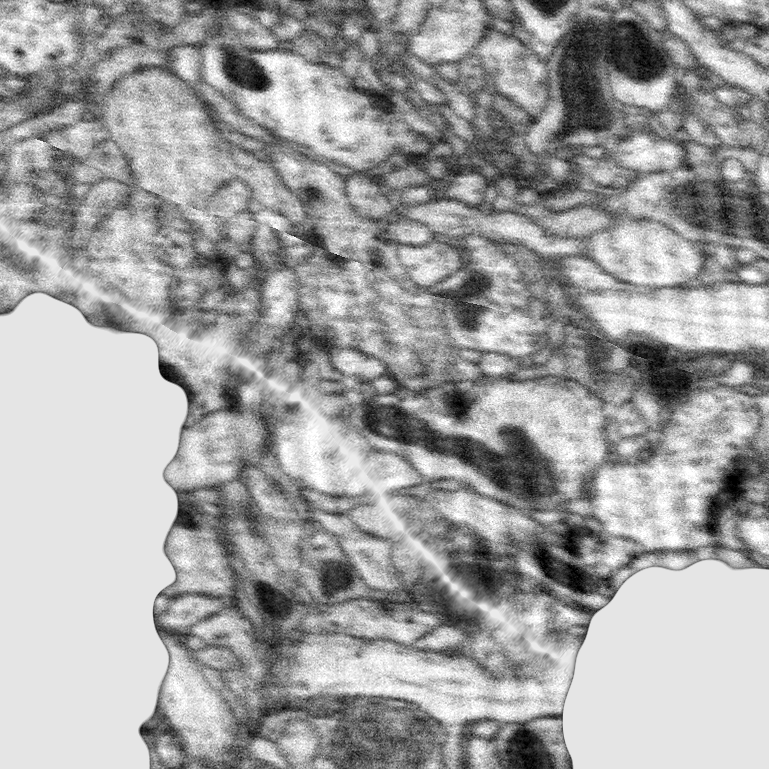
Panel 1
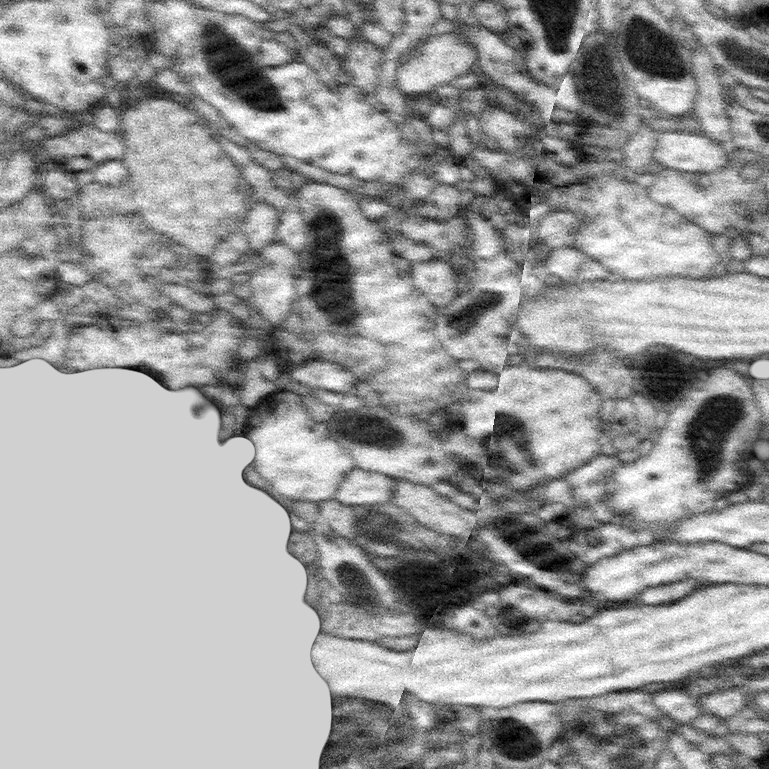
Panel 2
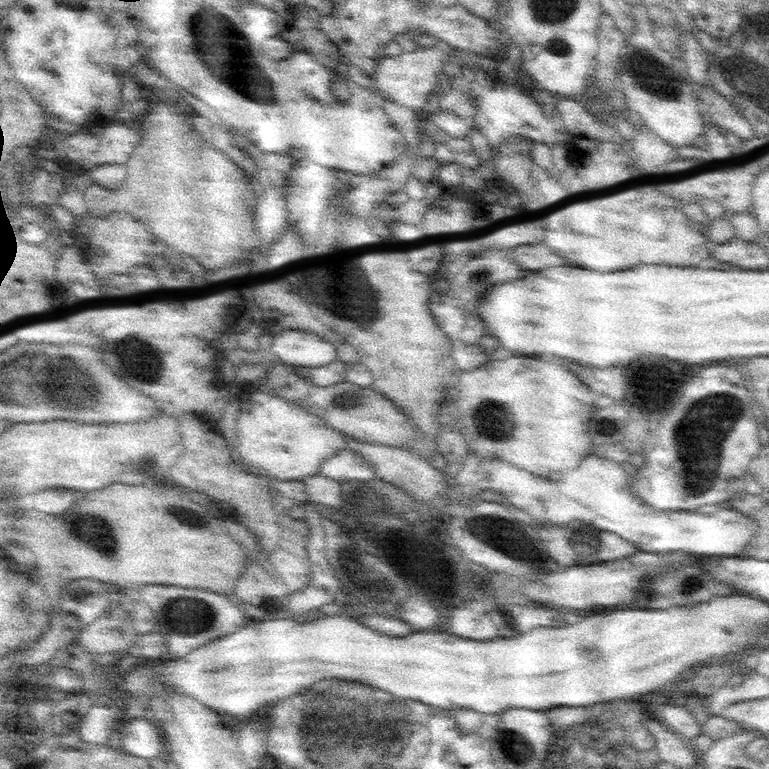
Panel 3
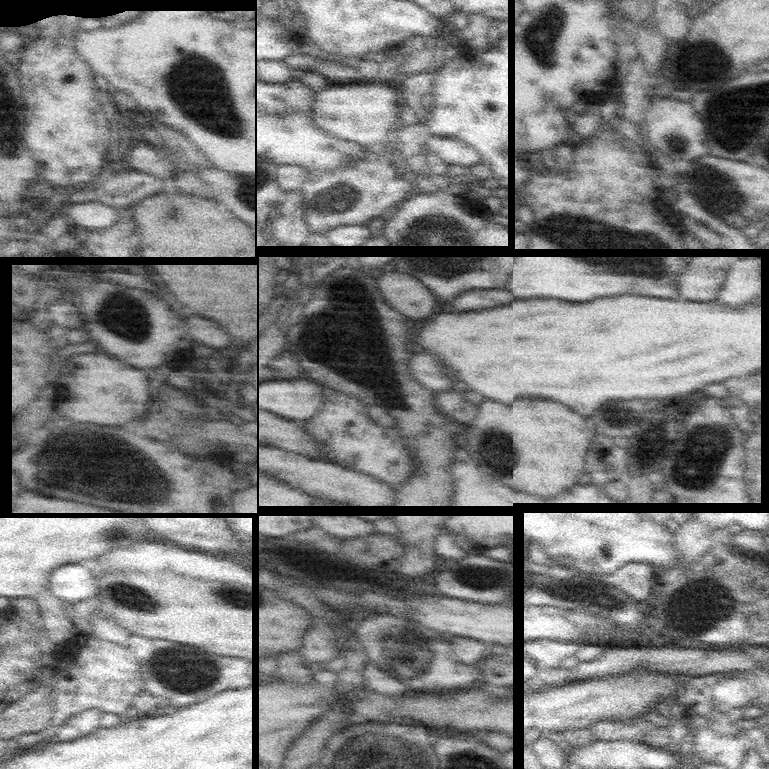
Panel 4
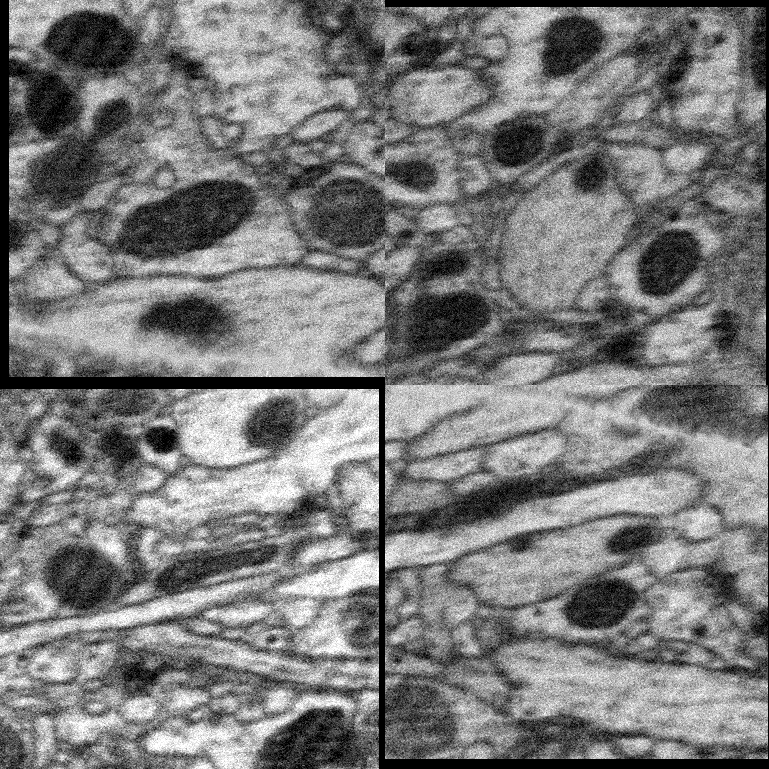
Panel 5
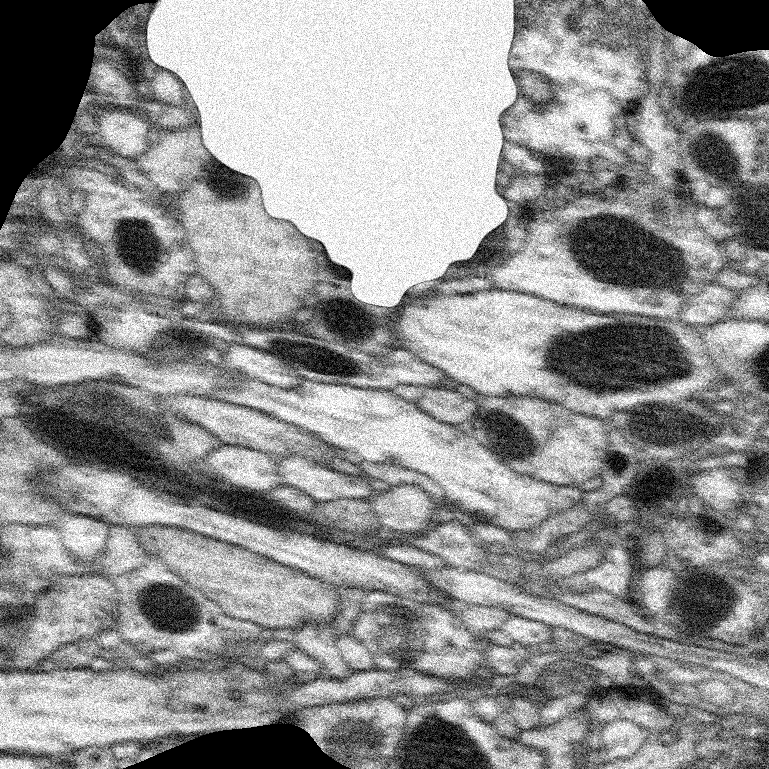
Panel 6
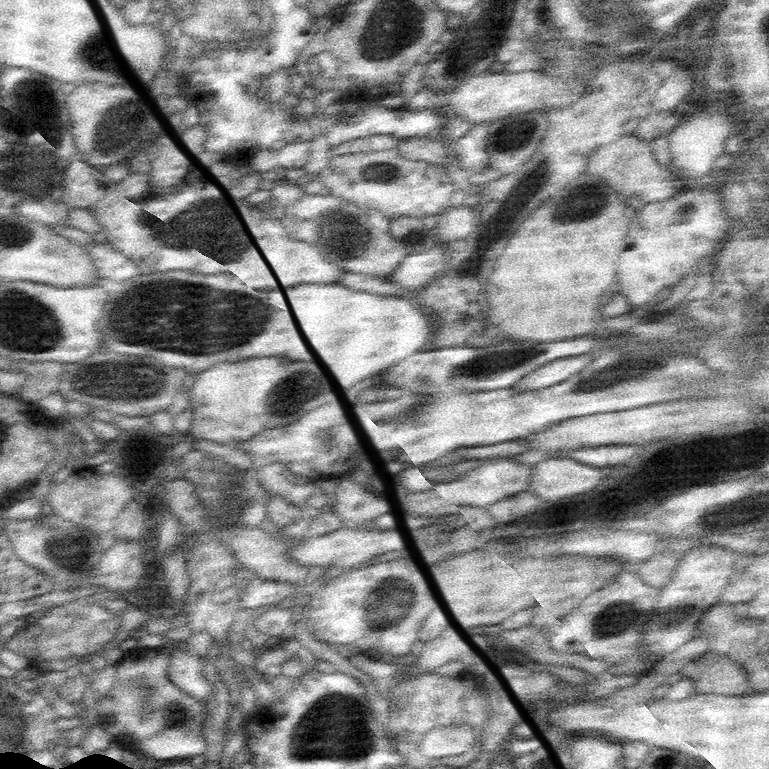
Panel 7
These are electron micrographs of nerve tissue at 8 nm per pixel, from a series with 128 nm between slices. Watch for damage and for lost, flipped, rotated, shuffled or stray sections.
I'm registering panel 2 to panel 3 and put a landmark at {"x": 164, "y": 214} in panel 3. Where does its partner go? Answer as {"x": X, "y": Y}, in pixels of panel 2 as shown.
{"x": 157, "y": 208}

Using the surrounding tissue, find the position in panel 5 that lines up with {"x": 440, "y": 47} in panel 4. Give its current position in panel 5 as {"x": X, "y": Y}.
{"x": 334, "y": 16}

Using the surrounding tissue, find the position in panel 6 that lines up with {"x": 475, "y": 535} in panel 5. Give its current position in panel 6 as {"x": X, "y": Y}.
{"x": 304, "y": 554}

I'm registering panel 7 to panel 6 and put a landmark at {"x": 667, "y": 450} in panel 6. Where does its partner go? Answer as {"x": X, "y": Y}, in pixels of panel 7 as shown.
{"x": 125, "y": 406}

